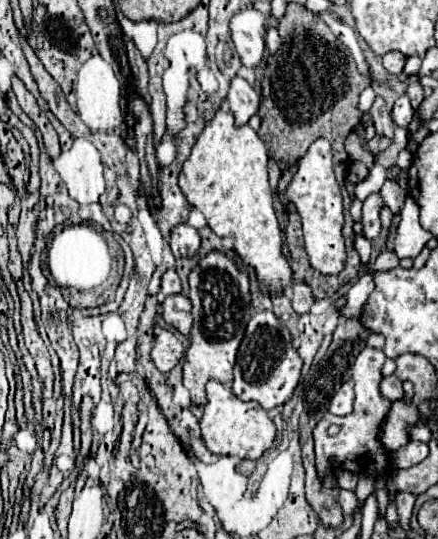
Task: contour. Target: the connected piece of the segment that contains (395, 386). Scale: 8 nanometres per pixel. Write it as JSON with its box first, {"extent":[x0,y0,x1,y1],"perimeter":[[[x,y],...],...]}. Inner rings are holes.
{"extent":[380,374,404,402],"perimeter":[[[395,374],[383,378],[383,382],[380,383],[380,392],[383,394],[383,398],[387,398],[391,402],[397,402],[404,397],[402,382]]]}

